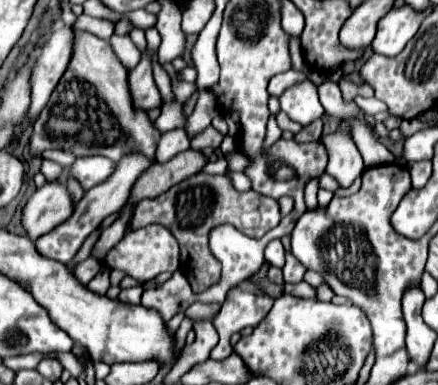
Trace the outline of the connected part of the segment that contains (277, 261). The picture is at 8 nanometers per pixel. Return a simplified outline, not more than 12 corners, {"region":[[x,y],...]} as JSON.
{"region":[[280,240],[266,246],[266,260],[284,266],[284,246]]}

